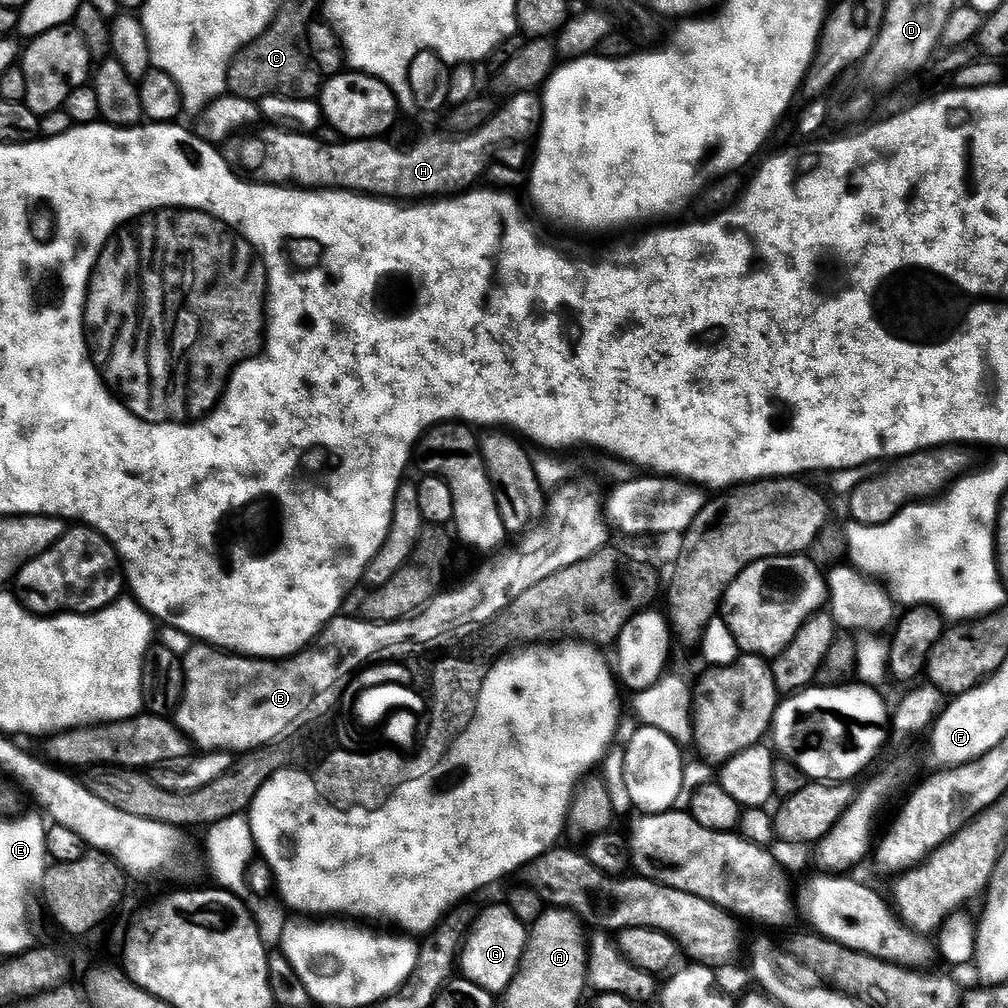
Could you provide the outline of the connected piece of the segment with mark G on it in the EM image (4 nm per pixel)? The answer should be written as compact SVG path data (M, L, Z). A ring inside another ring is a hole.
M507 903L492 904L477 915L476 922L464 941L464 951L460 953L459 971L463 979L482 986L482 990L502 994L510 986L514 974L520 968L522 954L526 950L529 925L523 924L509 910Z

